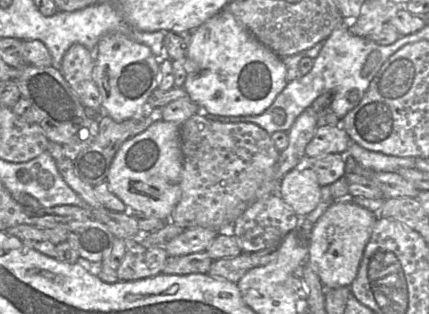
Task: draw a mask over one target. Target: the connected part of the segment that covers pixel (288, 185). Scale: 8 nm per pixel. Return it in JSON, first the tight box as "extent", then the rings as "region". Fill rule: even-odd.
{"extent":[278,164,321,217],"region":[[[307,164],[284,175],[278,195],[299,217],[312,212],[321,199],[321,186],[314,170]]]}

